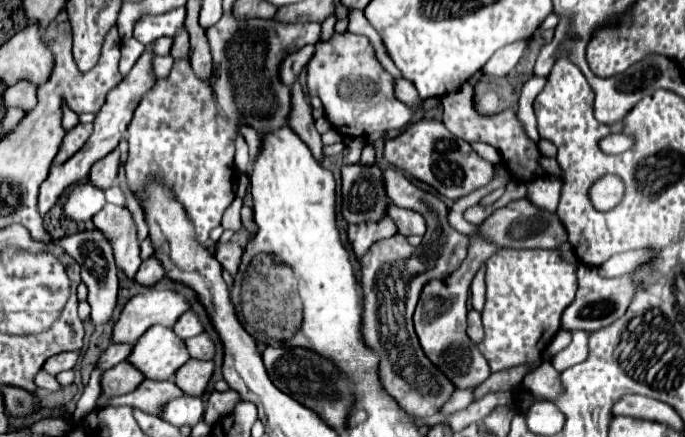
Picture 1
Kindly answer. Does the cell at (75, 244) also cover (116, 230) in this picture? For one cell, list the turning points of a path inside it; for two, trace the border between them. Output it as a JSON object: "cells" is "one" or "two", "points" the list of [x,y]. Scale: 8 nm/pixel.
{"cells":"two","points":[[94,226],[101,229],[101,231],[104,231],[106,233],[106,236],[112,241],[114,260],[119,271]]}

